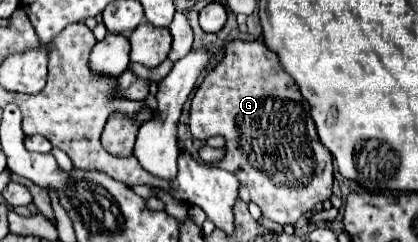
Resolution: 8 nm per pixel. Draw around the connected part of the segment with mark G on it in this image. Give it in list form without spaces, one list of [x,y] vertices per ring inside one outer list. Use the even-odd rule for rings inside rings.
[[[234,40],[226,46],[224,60],[204,78],[190,102],[190,130],[194,138],[206,140],[214,134],[226,138],[226,156],[218,168],[232,172],[250,190],[250,198],[260,206],[262,216],[278,224],[294,224],[304,212],[332,196],[332,154],[322,146],[310,106],[300,94],[296,82],[282,70],[276,54],[262,42]]]

